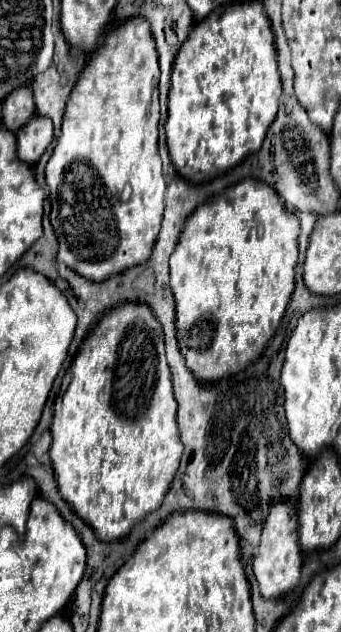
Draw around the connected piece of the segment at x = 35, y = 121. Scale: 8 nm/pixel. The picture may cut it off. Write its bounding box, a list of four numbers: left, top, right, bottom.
[17,115,53,165]

